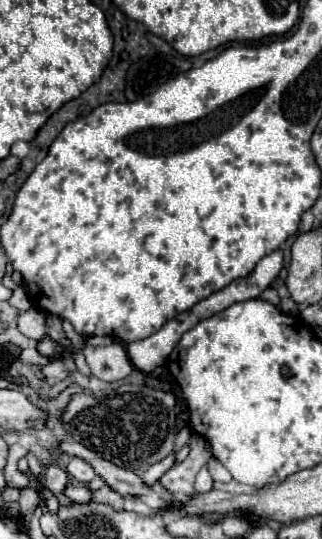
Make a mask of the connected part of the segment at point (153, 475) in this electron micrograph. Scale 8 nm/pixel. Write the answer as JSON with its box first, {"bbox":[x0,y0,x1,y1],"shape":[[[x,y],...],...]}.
{"bbox":[140,455,174,485],"shape":[[[168,455],[164,461],[152,465],[152,467],[150,467],[146,473],[142,473],[140,477],[142,477],[142,481],[146,481],[146,485],[152,485],[152,483],[158,481],[158,479],[162,477],[162,473],[168,471],[172,465],[174,465],[174,455]]]}

